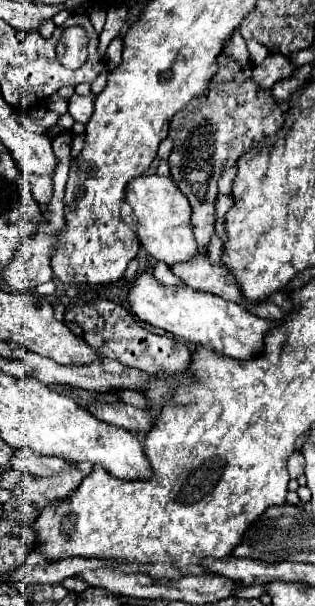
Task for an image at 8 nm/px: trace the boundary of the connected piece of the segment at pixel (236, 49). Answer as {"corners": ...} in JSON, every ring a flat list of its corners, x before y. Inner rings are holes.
{"corners":[[234,33,230,43,224,49,226,55,232,55,240,65,248,65,248,51,246,51,246,39,242,39,240,33]]}

